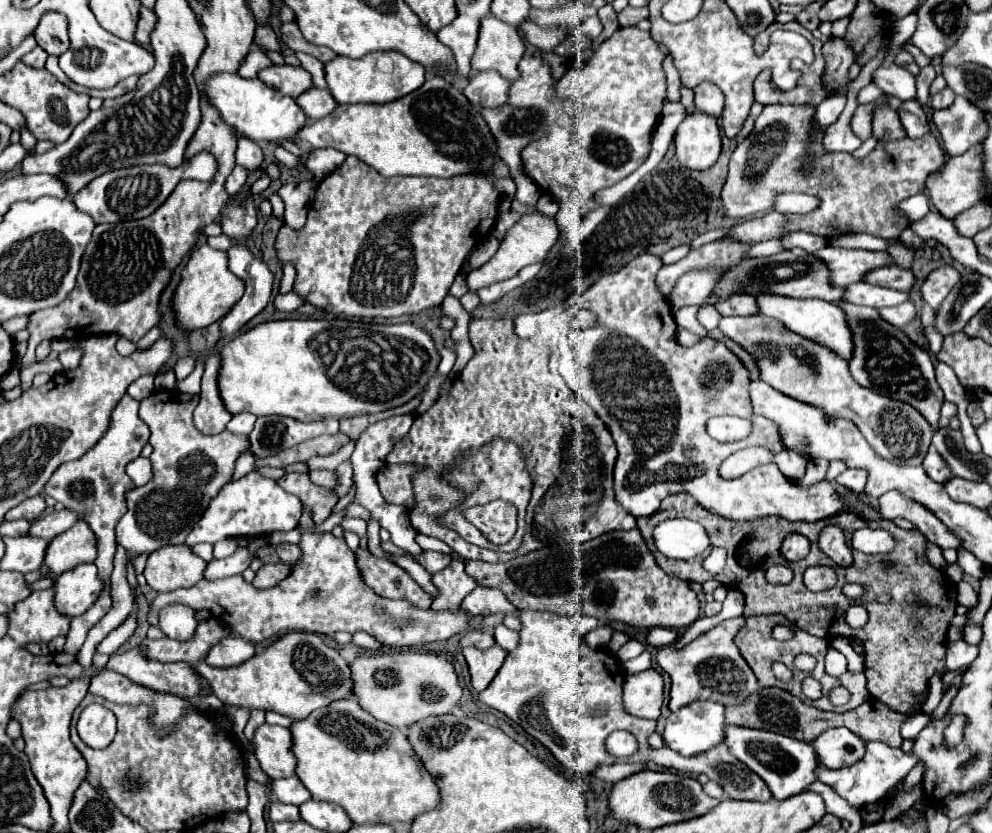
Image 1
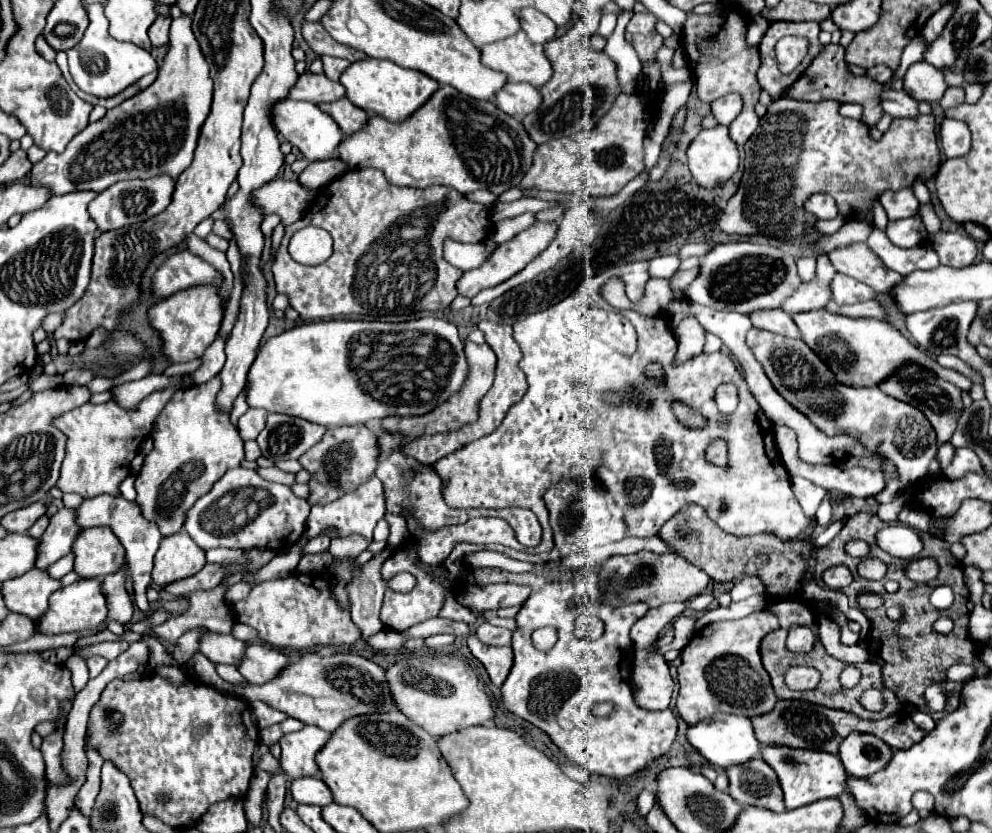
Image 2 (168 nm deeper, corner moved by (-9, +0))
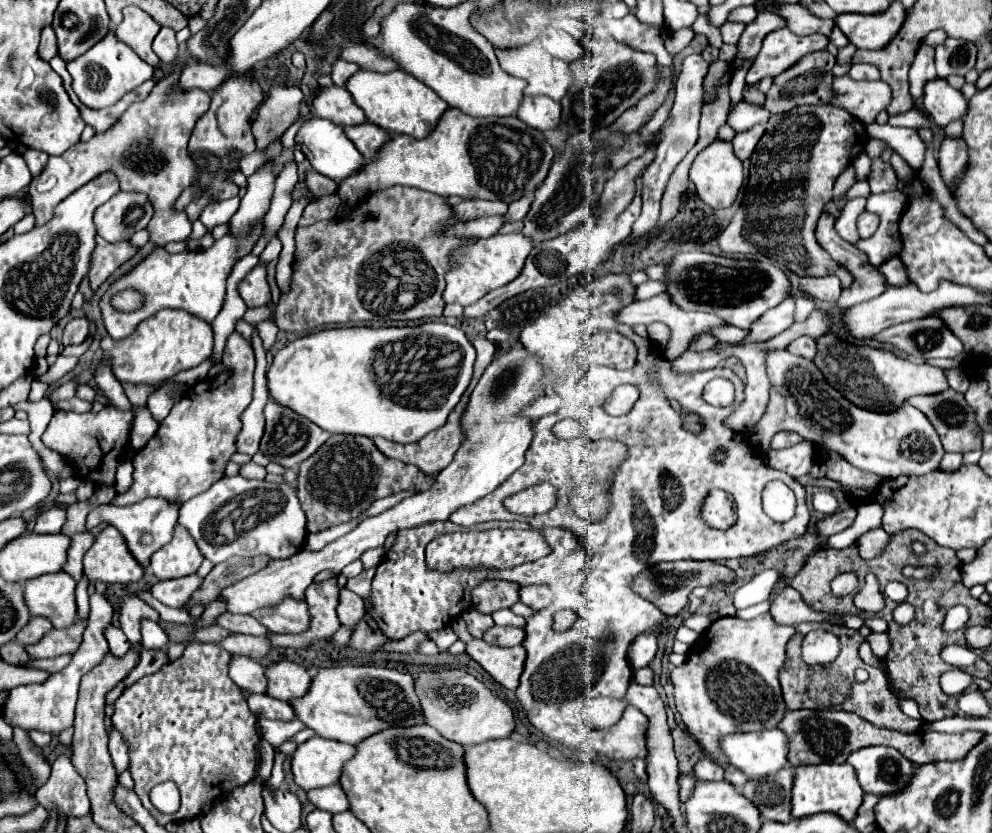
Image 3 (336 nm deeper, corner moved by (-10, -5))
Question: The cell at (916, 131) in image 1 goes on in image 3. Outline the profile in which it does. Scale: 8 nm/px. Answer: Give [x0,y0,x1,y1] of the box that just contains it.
[831,76,891,124]

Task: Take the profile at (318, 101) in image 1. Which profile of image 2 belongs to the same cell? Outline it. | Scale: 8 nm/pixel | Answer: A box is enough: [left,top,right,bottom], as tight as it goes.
[322,97,368,137]

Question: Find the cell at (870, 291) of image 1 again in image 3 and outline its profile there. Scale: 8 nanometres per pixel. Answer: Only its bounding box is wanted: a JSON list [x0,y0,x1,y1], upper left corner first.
[801,276,843,302]

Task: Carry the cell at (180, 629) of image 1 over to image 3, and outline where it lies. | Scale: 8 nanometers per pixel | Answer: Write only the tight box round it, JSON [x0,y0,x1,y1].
[229,656,267,694]

